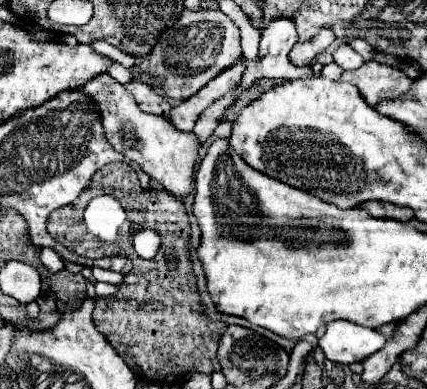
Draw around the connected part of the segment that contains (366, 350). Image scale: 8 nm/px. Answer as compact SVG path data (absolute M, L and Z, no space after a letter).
M349 320L331 322L325 334L317 340L319 348L331 362L353 364L375 354L385 346L385 336L379 330L351 324Z

